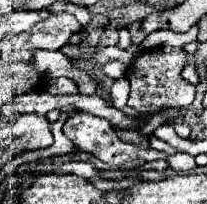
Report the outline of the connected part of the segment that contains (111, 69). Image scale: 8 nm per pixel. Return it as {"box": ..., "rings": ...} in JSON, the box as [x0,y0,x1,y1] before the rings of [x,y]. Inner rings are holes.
{"box":[103,60,127,78],"rings":[[[113,60],[113,62],[107,62],[107,64],[103,66],[103,70],[105,70],[105,74],[107,74],[109,78],[121,78],[121,76],[125,74],[127,66],[125,66],[123,62],[117,62],[117,60]]]}

